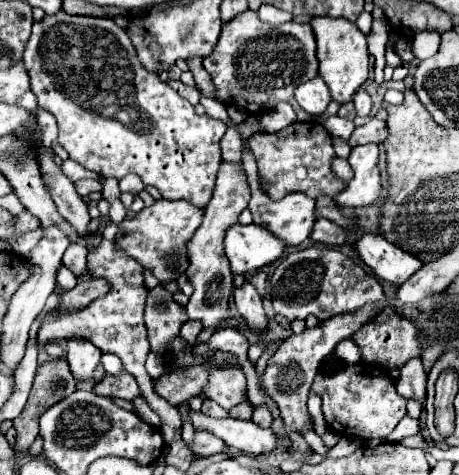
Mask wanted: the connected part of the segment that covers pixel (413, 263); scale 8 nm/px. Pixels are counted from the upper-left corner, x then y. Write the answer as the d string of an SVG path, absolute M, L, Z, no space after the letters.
M360 230L356 240L356 250L364 264L382 280L402 286L412 274L416 274L424 262L398 246L384 240L378 232Z

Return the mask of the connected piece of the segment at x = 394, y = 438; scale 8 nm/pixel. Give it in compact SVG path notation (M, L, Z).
M406 415L386 438L386 442L397 442L400 439L419 433L420 418L412 419Z

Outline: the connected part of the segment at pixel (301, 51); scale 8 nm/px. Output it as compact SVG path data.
M246 10L222 26L220 42L216 44L216 50L204 58L204 68L218 88L218 100L226 106L238 106L248 114L264 114L278 102L288 102L296 108L300 122L314 120L314 116L304 112L294 98L294 90L300 82L318 76L316 38L310 24L286 22L276 28L264 24L256 12Z

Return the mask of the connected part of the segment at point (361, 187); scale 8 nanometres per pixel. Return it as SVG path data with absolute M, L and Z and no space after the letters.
M366 144L352 148L352 154L348 158L350 166L354 168L354 178L348 182L348 190L338 194L334 200L338 206L348 208L362 208L370 206L378 200L382 192L380 174L378 174L378 146Z

